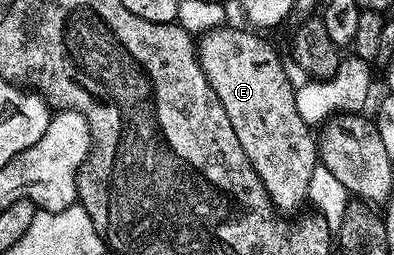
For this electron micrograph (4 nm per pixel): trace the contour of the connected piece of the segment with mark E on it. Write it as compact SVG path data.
M224 24L200 35L196 47L200 68L216 97L222 103L223 110L226 111L227 118L234 127L235 136L243 147L244 153L247 154L251 166L255 166L261 181L269 191L269 200L282 214L296 213L298 211L296 208L309 199L311 174L319 166L318 139L312 127L302 118L302 109L297 102L293 84L274 46L259 37L262 35L250 29L247 31L229 27L230 25Z

